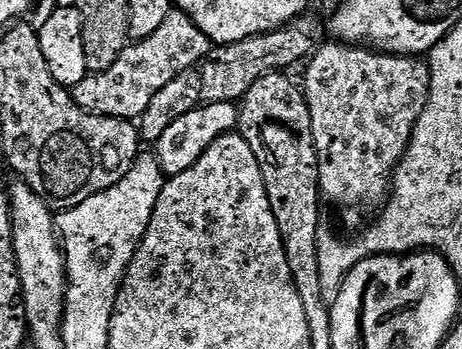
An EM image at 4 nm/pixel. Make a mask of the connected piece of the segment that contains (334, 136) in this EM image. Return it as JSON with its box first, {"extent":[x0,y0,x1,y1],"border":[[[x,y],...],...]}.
{"extent":[301,44,431,230],"border":[[[320,44],[311,54],[305,65],[307,78],[301,81],[301,88],[307,98],[319,156],[320,194],[339,205],[344,223],[358,230],[364,224],[366,213],[378,214],[389,200],[395,168],[411,142],[415,125],[431,94],[431,66],[418,56],[401,57],[397,53],[376,51],[360,44],[330,44]]]}

